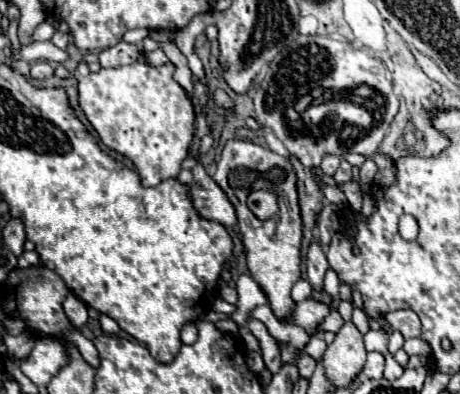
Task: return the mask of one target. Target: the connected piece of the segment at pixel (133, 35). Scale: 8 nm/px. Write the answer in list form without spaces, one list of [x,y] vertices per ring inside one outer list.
[[[133,29],[126,32],[123,36],[123,40],[127,43],[135,44],[141,46],[143,39],[149,36],[150,32],[147,29]]]

